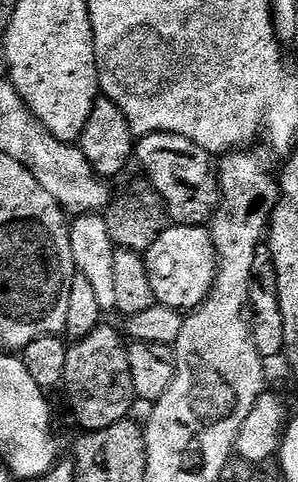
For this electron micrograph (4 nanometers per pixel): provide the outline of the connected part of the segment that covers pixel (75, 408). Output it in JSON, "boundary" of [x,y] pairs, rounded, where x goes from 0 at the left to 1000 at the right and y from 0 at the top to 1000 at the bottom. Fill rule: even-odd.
{"boundary":[[[362,670],[332,672],[295,699],[245,710],[225,722],[225,755],[215,761],[211,809],[272,892],[356,890],[426,867],[456,836],[440,768],[430,759],[430,724],[406,689]]]}

